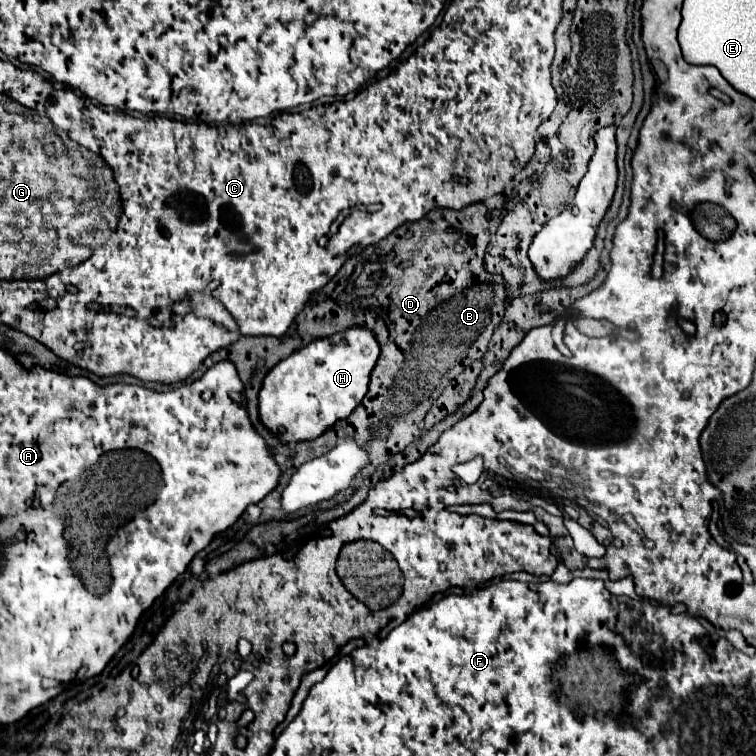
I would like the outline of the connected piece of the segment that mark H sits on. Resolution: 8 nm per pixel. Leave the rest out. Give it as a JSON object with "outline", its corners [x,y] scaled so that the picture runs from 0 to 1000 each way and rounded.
{"outline":[[[464,431],[433,447],[419,447],[382,474],[364,481],[343,519],[345,558],[374,585],[414,582],[443,556],[459,553],[485,521],[488,497],[499,481],[504,458],[496,439],[483,431]]]}

